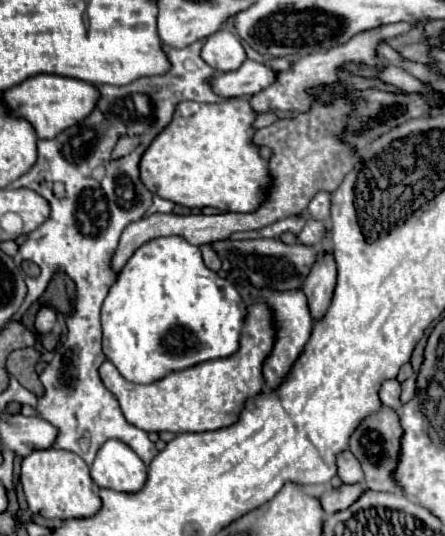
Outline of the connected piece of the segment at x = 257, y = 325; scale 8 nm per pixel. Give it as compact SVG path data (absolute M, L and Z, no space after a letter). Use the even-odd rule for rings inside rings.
M254 286L241 288L240 293L248 306L248 318L240 340L240 350L236 354L172 372L170 376L164 376L152 384L128 382L108 360L100 366L102 382L112 394L116 394L130 424L146 432L168 430L182 434L220 430L238 422L244 404L262 392L262 360L266 360L266 356L270 356L270 348L274 348L274 316L270 316L270 308L266 308L264 300L258 300Z

